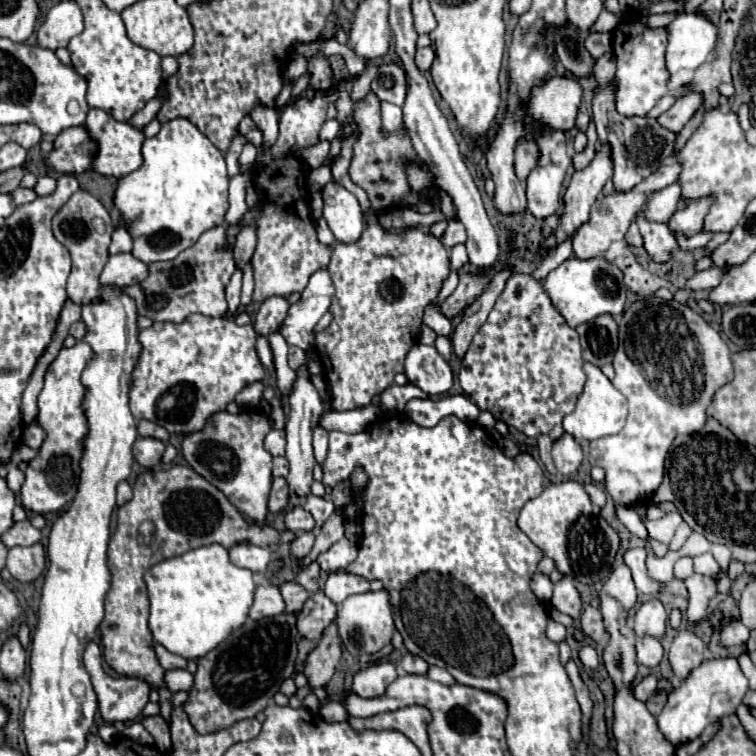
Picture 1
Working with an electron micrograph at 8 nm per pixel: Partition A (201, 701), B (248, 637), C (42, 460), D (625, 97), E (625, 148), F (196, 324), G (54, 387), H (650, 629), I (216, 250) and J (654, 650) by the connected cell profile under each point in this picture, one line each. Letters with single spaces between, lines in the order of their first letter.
A B
C G
D
E
F
H
I
J

